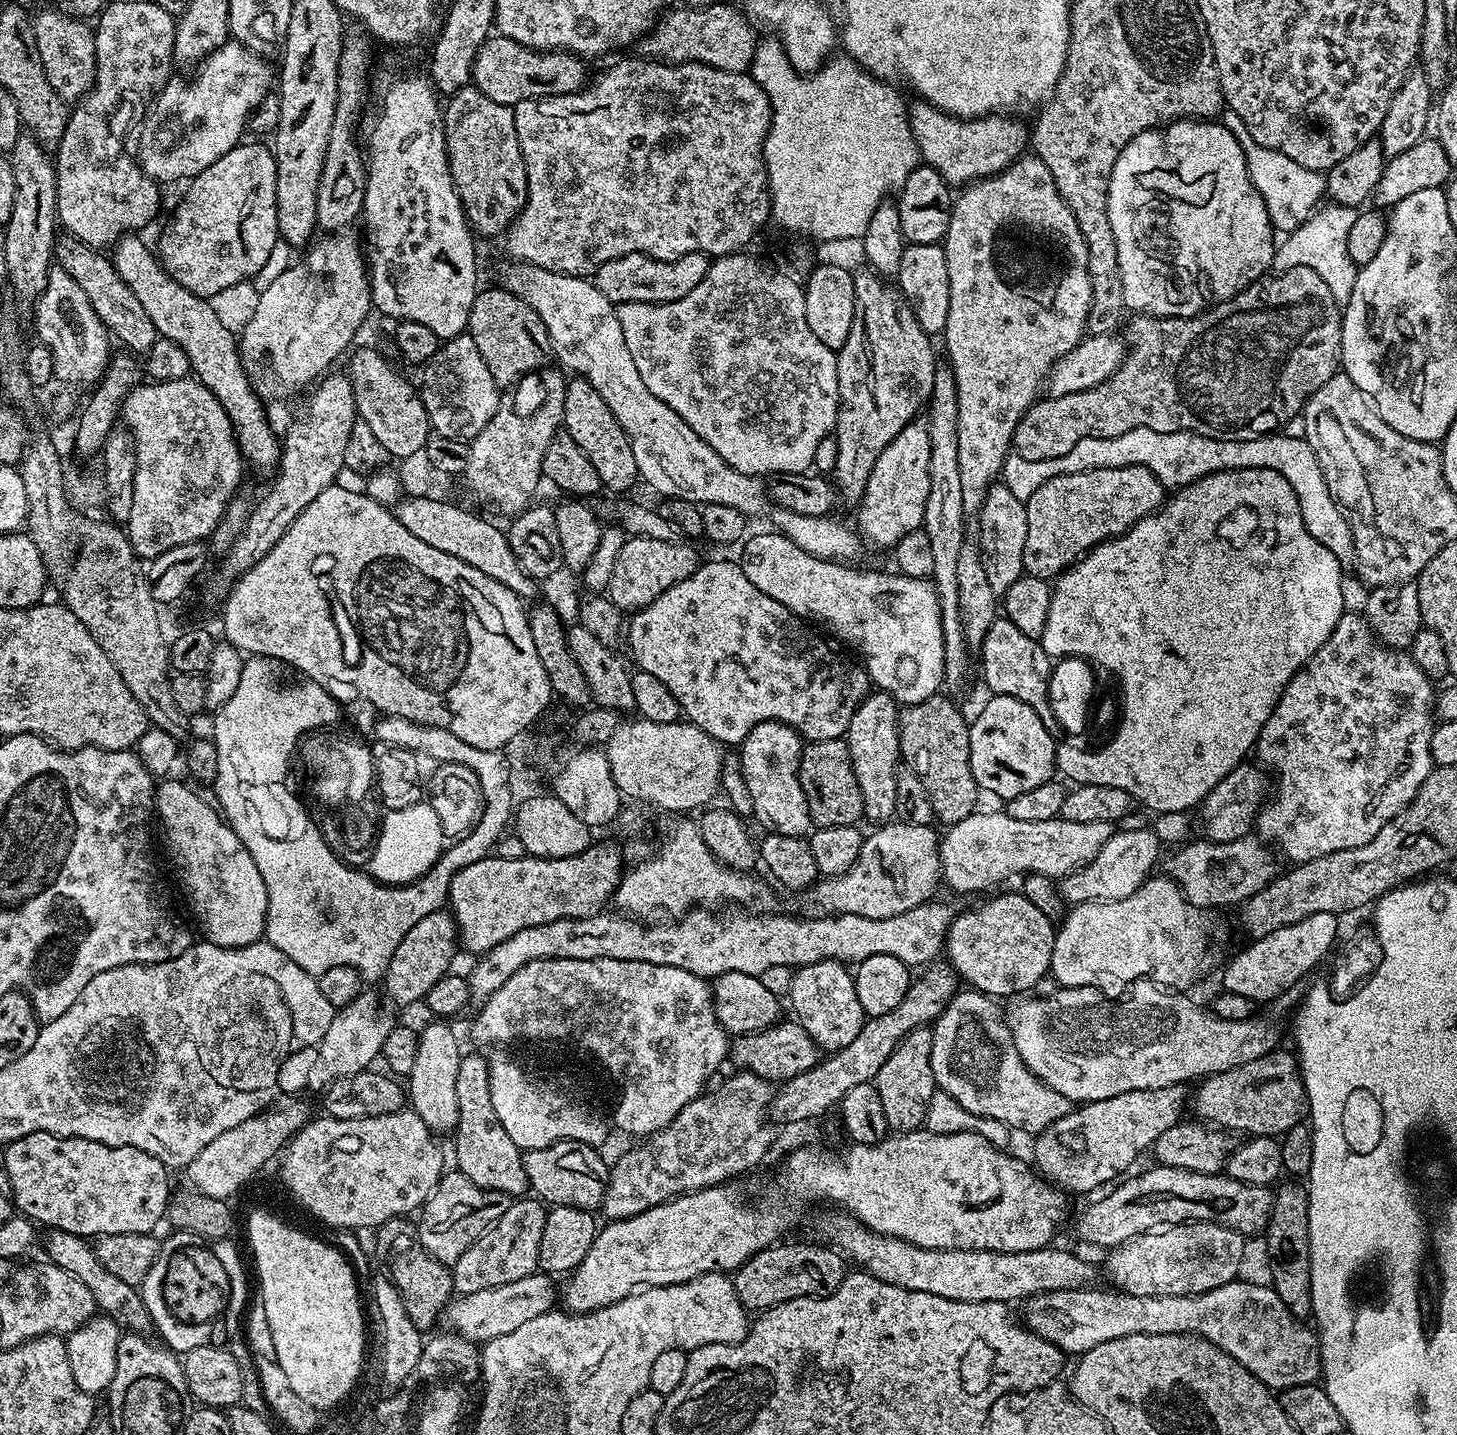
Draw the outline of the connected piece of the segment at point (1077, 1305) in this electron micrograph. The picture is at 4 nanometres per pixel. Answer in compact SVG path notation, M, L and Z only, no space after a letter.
M1237 1278L1226 1282L1222 1286L1218 1286L1214 1290L1206 1290L1202 1294L1194 1294L1193 1296L1135 1296L1129 1292L1121 1292L1119 1290L1111 1290L1107 1292L1104 1288L1096 1288L1097 1286L1089 1286L1085 1289L1075 1288L1074 1290L1058 1290L1057 1292L1043 1292L1037 1296L1029 1296L1023 1301L1024 1316L1023 1323L1034 1334L1038 1334L1046 1342L1054 1342L1054 1346L1058 1346L1065 1354L1083 1354L1094 1350L1094 1346L1102 1346L1102 1342L1114 1342L1114 1338L1126 1338L1126 1334L1186 1334L1187 1336L1201 1336L1203 1340L1214 1342L1214 1346L1218 1346L1226 1354L1230 1354L1230 1358L1234 1358L1242 1366L1246 1366L1246 1370L1250 1370L1250 1374L1254 1374L1254 1378L1258 1378L1268 1388L1273 1390L1283 1390L1293 1388L1294 1386L1302 1386L1303 1384L1314 1384L1321 1379L1322 1369L1320 1366L1320 1338L1319 1335L1311 1327L1307 1328L1305 1321L1301 1317L1295 1316L1288 1308L1286 1302L1282 1302L1282 1298L1278 1298L1278 1294L1267 1284L1251 1284L1245 1278Z

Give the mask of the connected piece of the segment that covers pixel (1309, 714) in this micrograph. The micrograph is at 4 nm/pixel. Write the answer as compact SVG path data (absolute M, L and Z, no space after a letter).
M1345 611L1344 615L1338 618L1338 626L1334 626L1330 638L1326 638L1326 642L1322 642L1322 646L1318 646L1318 650L1314 650L1312 657L1296 671L1294 678L1290 678L1270 718L1266 718L1266 726L1262 726L1260 737L1256 740L1254 752L1255 755L1260 755L1259 763L1269 773L1272 771L1276 775L1274 791L1264 807L1260 809L1260 815L1257 816L1254 825L1259 839L1271 842L1275 851L1281 857L1284 855L1286 859L1292 860L1288 862L1293 865L1317 860L1338 850L1366 846L1366 842L1370 842L1370 838L1374 838L1374 834L1378 834L1378 830L1382 830L1386 822L1393 820L1407 804L1412 802L1422 782L1426 782L1426 778L1432 773L1434 767L1430 754L1430 738L1434 727L1434 687L1432 688L1432 684L1430 677L1422 670L1418 670L1418 666L1407 651L1385 646L1359 611Z

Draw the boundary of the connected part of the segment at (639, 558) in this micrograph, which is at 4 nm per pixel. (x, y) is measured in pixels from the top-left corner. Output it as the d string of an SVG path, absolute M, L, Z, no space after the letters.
M641 536L625 539L622 554L618 554L618 562L614 565L614 578L610 578L608 583L607 595L628 614L650 606L650 602L654 602L658 594L690 578L690 574L694 574L694 570L700 567L702 557L688 544L691 543Z

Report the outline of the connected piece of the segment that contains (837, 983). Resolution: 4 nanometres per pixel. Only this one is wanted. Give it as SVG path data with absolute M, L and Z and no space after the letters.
M823 960L795 969L787 999L792 1000L791 1015L796 1023L804 1027L810 1038L814 1038L817 1048L828 1054L841 1052L850 1046L850 1042L858 1038L858 1030L862 1030L866 1023L862 1002L858 1002L854 990L854 975L849 965L838 960Z

